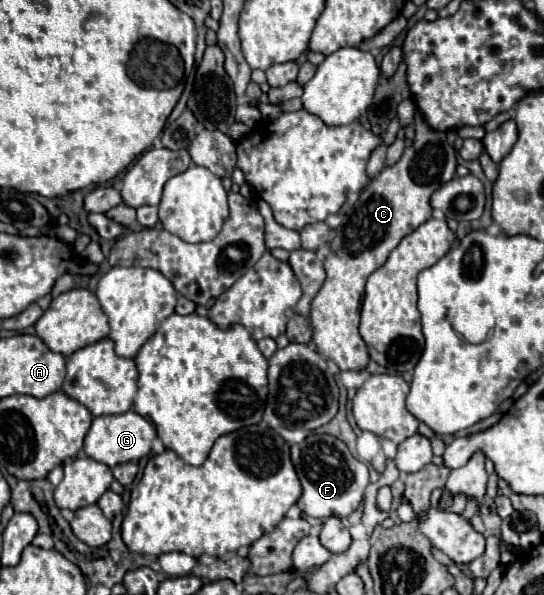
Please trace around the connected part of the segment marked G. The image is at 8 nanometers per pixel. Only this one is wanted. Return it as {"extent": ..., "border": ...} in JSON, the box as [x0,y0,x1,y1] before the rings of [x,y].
{"extent":[83,411,155,467],"border":[[[127,411],[121,415],[101,415],[93,419],[93,425],[85,437],[85,447],[83,451],[95,459],[101,461],[109,467],[129,463],[129,461],[139,461],[141,457],[147,457],[151,453],[151,443],[155,439],[155,425],[135,411]]]}

